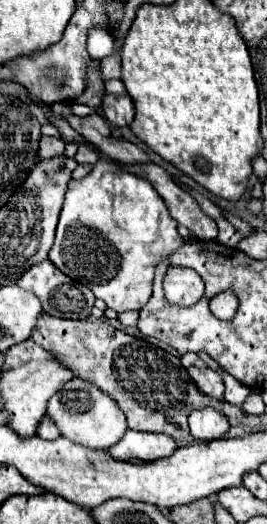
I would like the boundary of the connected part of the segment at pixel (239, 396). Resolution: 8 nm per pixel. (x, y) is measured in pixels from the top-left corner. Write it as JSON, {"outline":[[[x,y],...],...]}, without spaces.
{"outline":[[[200,352],[200,358],[202,360],[206,360],[208,362],[208,366],[212,366],[216,372],[220,372],[220,376],[224,378],[224,384],[226,384],[226,394],[224,394],[224,400],[228,400],[230,404],[236,404],[236,406],[240,406],[242,408],[242,402],[246,400],[246,396],[250,394],[250,390],[244,386],[244,384],[240,384],[240,382],[236,382],[230,374],[226,374],[216,362],[212,362],[204,352]]]}

